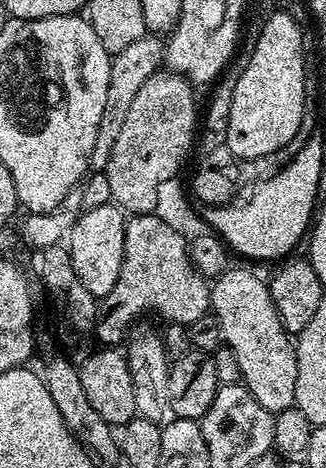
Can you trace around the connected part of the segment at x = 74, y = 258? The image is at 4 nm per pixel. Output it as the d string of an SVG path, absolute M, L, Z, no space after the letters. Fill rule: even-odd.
M108 202L97 208L81 210L67 232L66 246L74 273L78 273L78 281L82 281L82 285L86 285L94 296L108 295L118 281L118 273L122 273L125 222L125 212L115 203Z

